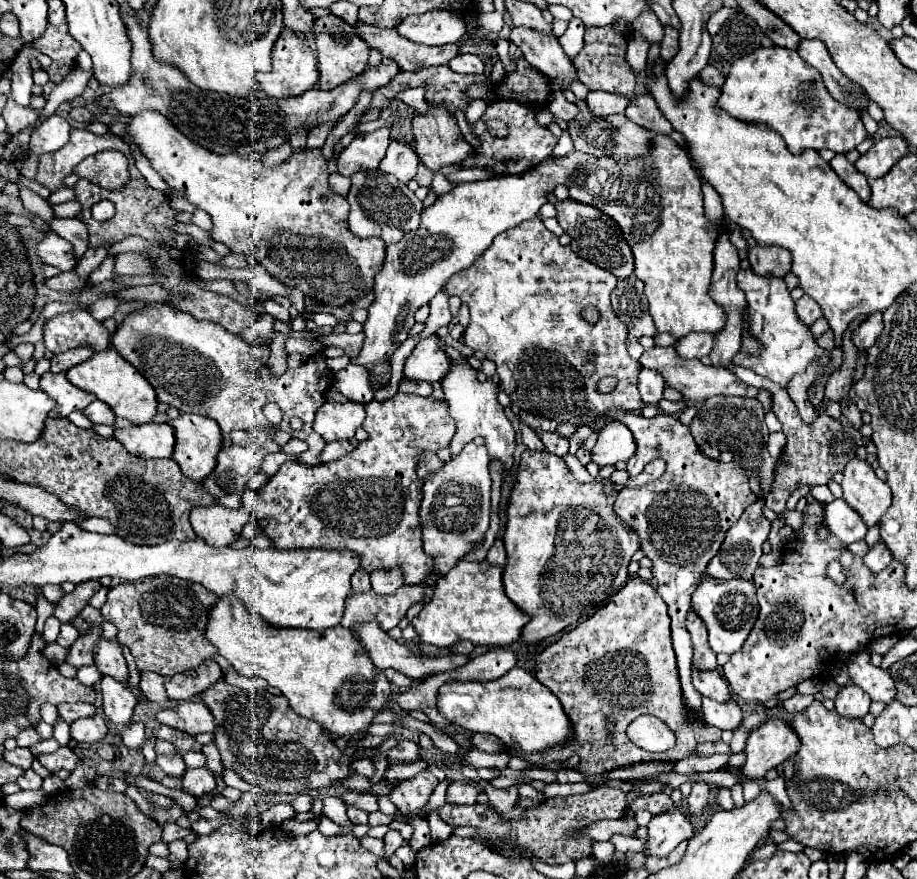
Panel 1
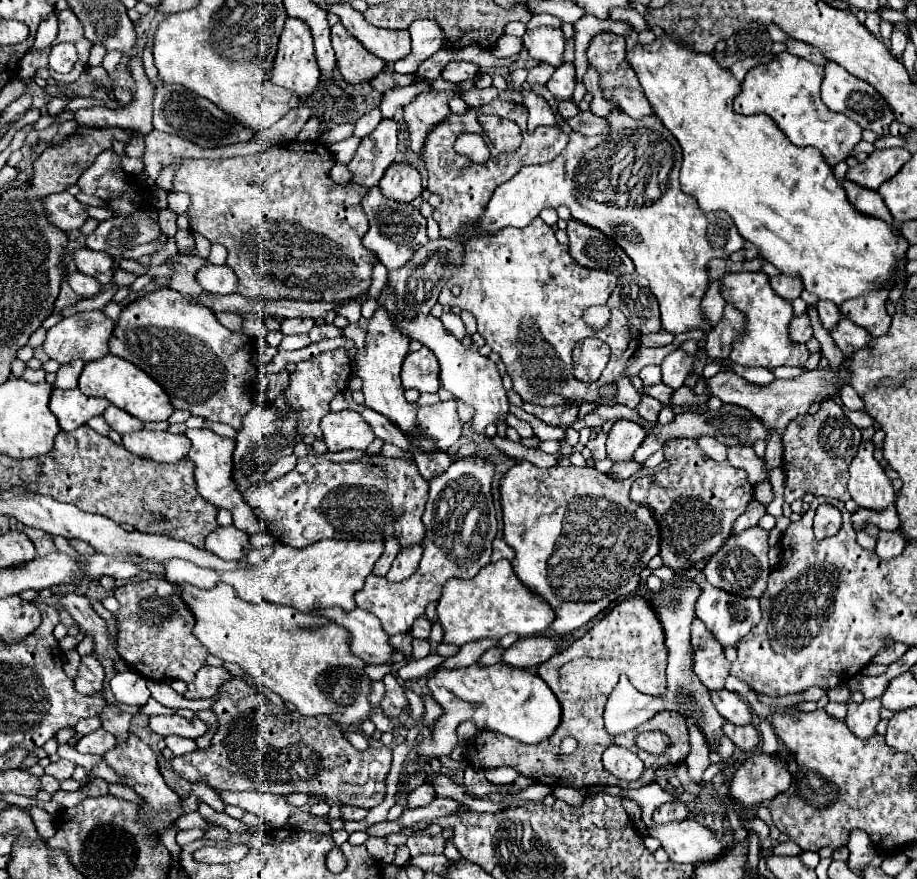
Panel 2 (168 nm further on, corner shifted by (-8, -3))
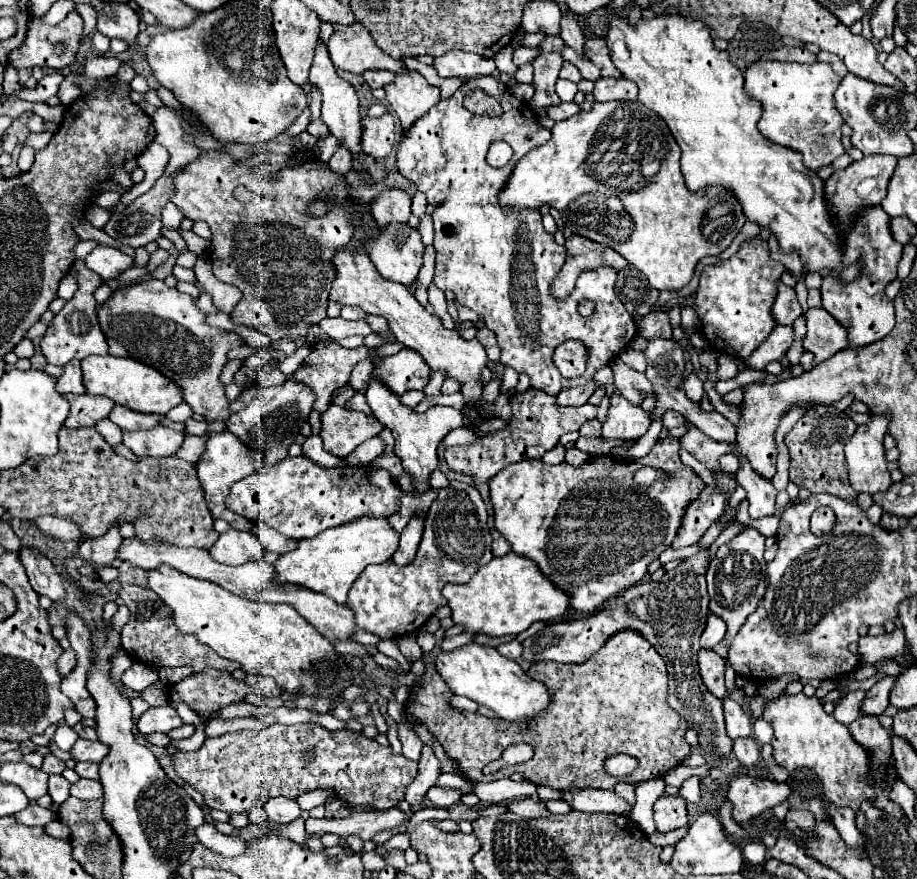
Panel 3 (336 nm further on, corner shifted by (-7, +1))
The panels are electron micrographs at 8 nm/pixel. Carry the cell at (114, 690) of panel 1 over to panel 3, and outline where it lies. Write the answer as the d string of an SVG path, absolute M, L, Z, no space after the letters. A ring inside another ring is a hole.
M133 663L121 677L123 685L133 689L133 691L143 691L145 687L149 687L151 683L155 683L159 677L157 677L157 669L149 669L147 665L141 665L141 663Z

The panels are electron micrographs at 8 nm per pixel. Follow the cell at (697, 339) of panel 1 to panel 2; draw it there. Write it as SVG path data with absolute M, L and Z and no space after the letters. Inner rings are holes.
M676 349L672 351L670 355L664 357L660 369L662 369L662 383L668 385L670 389L680 389L692 369L692 363L694 363L694 357L686 355L682 349Z

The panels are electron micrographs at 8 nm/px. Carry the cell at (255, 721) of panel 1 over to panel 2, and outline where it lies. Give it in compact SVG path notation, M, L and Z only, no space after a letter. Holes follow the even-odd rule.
M230 677L212 707L220 721L212 745L174 757L170 763L174 773L188 783L206 783L216 793L306 793L328 801L330 805L342 803L362 809L372 809L382 803L386 795L386 775L392 763L392 751L388 747L368 747L366 751L358 751L344 739L330 717L304 717L294 723L284 723L270 713L262 713L262 703L266 703L264 693Z

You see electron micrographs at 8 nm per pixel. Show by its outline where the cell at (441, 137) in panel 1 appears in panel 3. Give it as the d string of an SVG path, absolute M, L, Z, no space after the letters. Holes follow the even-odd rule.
M417 71L397 75L395 81L385 85L383 89L387 93L391 109L401 119L405 131L441 101L441 89L429 85L427 79Z

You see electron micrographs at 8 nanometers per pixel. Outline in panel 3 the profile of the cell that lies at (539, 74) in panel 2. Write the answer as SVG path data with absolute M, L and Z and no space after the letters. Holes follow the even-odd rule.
M557 51L551 53L541 53L533 59L533 67L535 67L535 97L533 97L533 105L535 107L547 107L547 105L557 105L561 99L555 93L555 77L559 77L559 69L561 69L561 55Z

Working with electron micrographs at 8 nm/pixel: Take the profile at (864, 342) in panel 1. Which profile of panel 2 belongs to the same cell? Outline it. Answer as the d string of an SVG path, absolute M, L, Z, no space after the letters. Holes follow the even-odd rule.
M840 319L838 325L830 331L830 335L832 335L836 347L838 347L846 357L852 355L854 351L866 347L866 345L870 343L870 339L872 339L862 327L854 325L854 323L848 321L848 319Z

